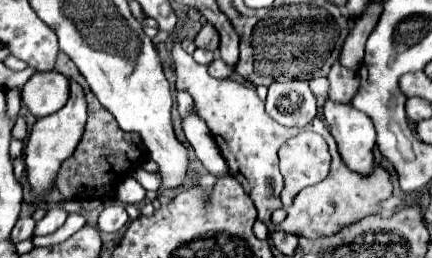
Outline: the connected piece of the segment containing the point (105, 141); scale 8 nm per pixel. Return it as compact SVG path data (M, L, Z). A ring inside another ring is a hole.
M63 52L57 54L55 70L65 74L69 80L77 82L83 88L85 100L87 100L87 128L83 132L79 146L75 148L75 154L67 158L67 162L63 162L59 170L59 182L57 182L57 190L65 196L65 200L81 200L83 196L91 196L91 192L81 192L81 190L105 188L109 186L109 176L131 174L137 168L141 168L145 162L145 148L143 148L143 140L139 138L139 134L123 132L119 124L115 122L113 114L109 110L103 110L103 106L95 102L95 96L91 94L85 78L79 74L79 70L75 70L73 62Z

